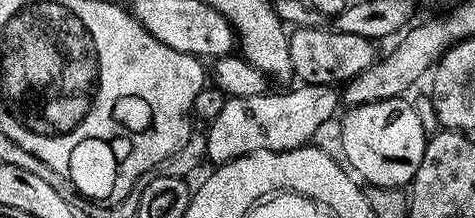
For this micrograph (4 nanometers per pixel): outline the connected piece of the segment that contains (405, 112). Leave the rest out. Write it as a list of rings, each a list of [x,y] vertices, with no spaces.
[[[390,98],[388,102],[360,104],[356,110],[343,114],[341,121],[348,165],[368,187],[393,190],[410,187],[417,168],[421,168],[421,160],[425,160],[429,133],[423,127],[422,116],[407,100]]]

